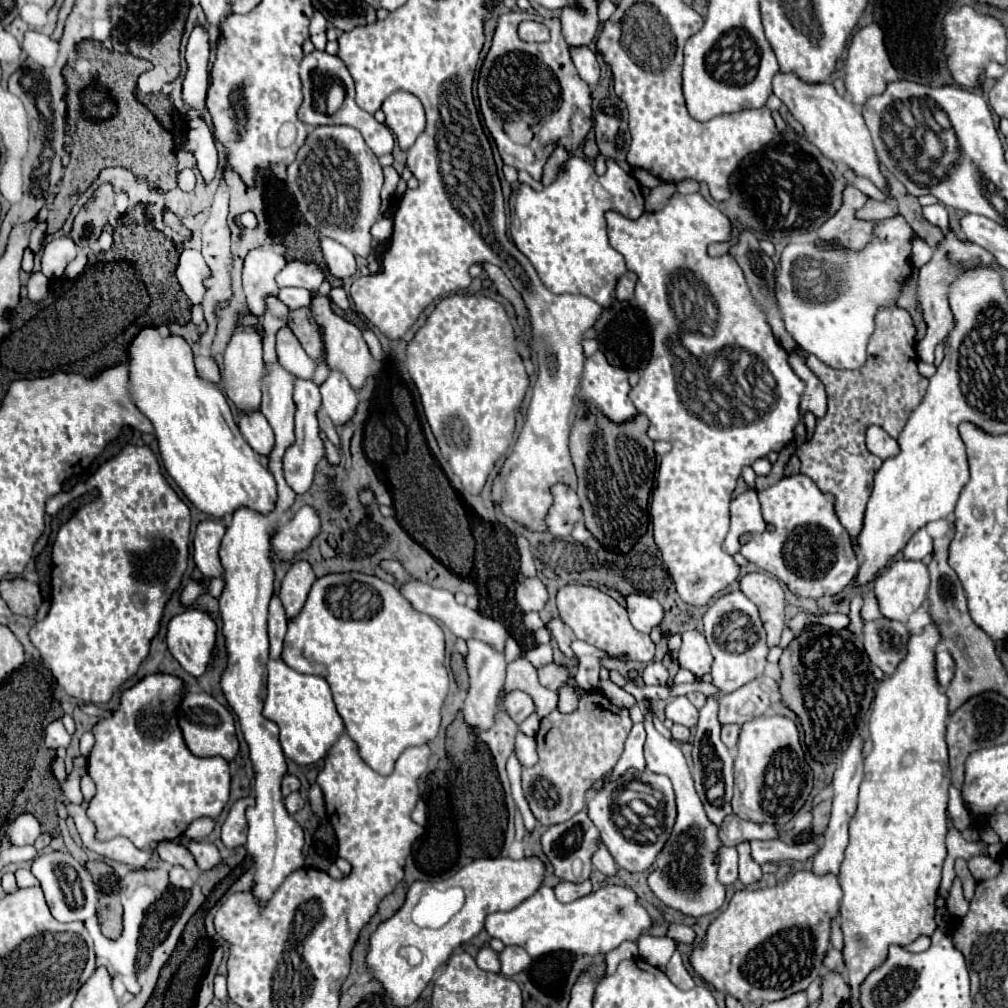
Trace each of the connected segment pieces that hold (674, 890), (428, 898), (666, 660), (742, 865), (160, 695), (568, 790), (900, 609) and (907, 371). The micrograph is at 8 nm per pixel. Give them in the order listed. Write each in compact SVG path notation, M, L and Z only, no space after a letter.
M653 713L645 717L647 769L667 775L671 779L677 799L677 819L669 835L669 843L665 843L661 855L657 855L655 859L655 869L649 873L647 885L655 893L655 897L659 897L667 907L697 919L721 909L725 901L725 885L717 879L717 847L721 847L717 835L719 827L715 823L709 823L709 817L705 815L703 803L693 787L693 779L679 745L657 733L651 717Z
M531 855L519 861L509 857L475 859L453 877L415 881L407 891L405 905L371 935L367 965L373 977L383 983L397 1007L409 1007L451 951L483 929L483 919L489 913L515 909L543 885L543 879L545 863Z
M667 651L661 663L663 663L663 667L665 667L667 671L669 671L669 679L667 679L667 687L671 689L671 687L673 687L673 677L675 677L675 673L679 671L679 665L677 665L677 659L673 659L673 657L671 657L671 653Z
M741 841L735 849L739 849L739 879L745 885L751 885L761 879L761 867L753 861L749 853L749 841Z
M153 673L145 675L133 687L121 693L121 701L113 715L93 727L95 745L87 757L87 773L93 779L97 793L87 807L87 817L95 823L95 839L107 841L117 835L129 837L135 847L145 849L151 843L173 841L185 833L193 819L203 815L219 817L229 801L229 765L225 759L195 757L181 735L179 707L185 697L185 685L177 675Z
M549 663L539 667L539 683L557 693L567 685L579 693L579 705L573 713L561 713L555 709L545 719L541 719L539 731L535 735L539 761L533 767L523 767L525 799L537 821L549 827L571 819L577 815L577 811L583 811L587 791L595 781L611 773L617 759L621 757L633 721L629 717L629 709L613 709L601 691L581 689L565 665Z
M893 561L875 579L879 609L887 619L905 623L911 609L925 605L929 593L929 571L921 561Z
M893 305L893 307L881 307L881 311L877 311L875 331L873 331L873 335L869 337L869 345L867 345L867 361L865 361L865 365L863 365L861 369L857 369L857 371L829 371L827 375L819 375L819 371L817 371L817 377L821 379L821 383L825 385L825 391L827 391L827 403L829 403L829 409L827 409L827 415L825 415L825 417L817 419L817 425L815 425L815 433L813 433L813 437L811 437L809 441L805 441L801 447L797 447L795 455L797 455L799 461L801 461L801 473L807 475L807 477L811 477L811 479L819 485L821 491L827 491L827 493L833 493L833 495L835 495L835 509L837 509L839 521L841 521L841 525L849 531L851 539L855 539L855 537L859 535L861 527L863 527L865 503L867 503L867 499L869 499L869 495L871 495L871 487L873 487L872 478L883 463L879 457L870 453L865 445L865 431L867 431L867 427L871 427L871 425L879 425L879 427L883 427L893 439L897 439L899 433L903 431L903 427L905 427L909 415L915 411L915 407L917 407L917 405L921 403L921 399L925 397L925 391L927 391L927 385L929 385L927 377L923 377L923 375L917 371L917 351L915 351L915 345L917 345L917 343L915 343L915 335L917 335L917 327L913 327L913 319L911 319L911 315L909 315L903 307L897 307L897 305Z

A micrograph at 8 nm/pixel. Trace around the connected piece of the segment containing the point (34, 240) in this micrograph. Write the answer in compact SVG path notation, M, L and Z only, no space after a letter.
M41 223L41 227L33 227L33 231L29 235L29 247L33 249L33 253L41 247L41 241L45 237L45 231L47 231L47 223Z

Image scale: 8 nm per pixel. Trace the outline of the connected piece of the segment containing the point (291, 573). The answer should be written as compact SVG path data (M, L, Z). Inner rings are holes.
M297 561L291 565L291 569L287 571L287 575L281 583L281 591L279 591L287 619L295 617L301 611L301 607L305 605L307 593L309 593L315 579L317 577L313 575L313 567L309 567L309 563Z

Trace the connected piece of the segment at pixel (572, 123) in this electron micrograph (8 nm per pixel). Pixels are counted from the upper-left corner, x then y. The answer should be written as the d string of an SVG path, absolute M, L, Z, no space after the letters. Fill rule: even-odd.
M525 11L503 13L497 19L493 45L479 73L477 95L485 125L491 131L503 161L515 169L519 169L519 165L525 171L531 169L533 179L541 179L543 165L557 145L565 147L567 153L573 153L591 129L591 89L575 71L569 57L569 45L561 35L561 23L557 17L543 19L541 15L531 15ZM525 19L549 25L551 39L547 43L521 41L517 37L517 25ZM505 125L519 127L515 139L509 137ZM527 127L531 129L531 139L527 139L525 133ZM523 139L529 141L527 147L523 147Z

